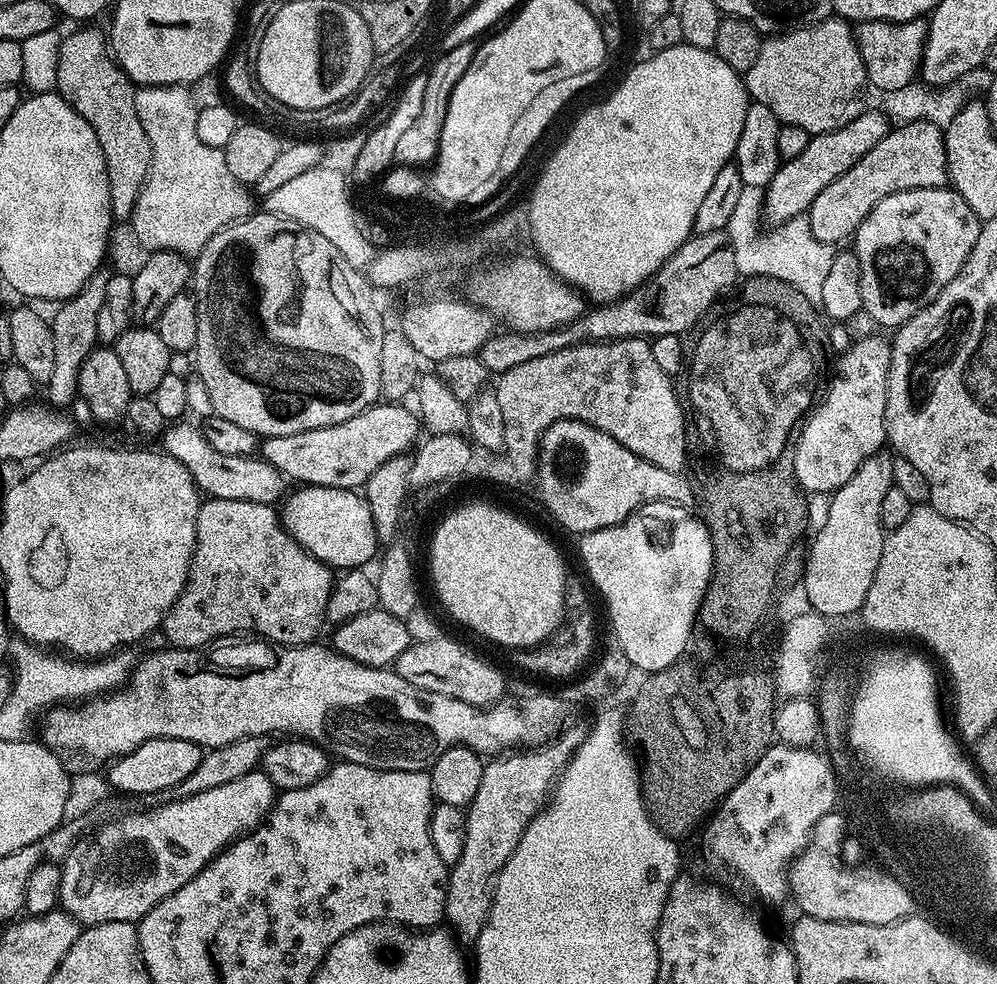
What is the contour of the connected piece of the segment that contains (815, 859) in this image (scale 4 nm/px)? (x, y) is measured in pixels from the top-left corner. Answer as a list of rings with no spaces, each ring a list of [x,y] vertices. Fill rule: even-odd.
[[[833,810],[821,818],[814,826],[812,837],[808,839],[808,846],[800,853],[798,859],[791,865],[788,878],[791,899],[803,915],[822,918],[826,922],[842,922],[843,924],[896,924],[900,920],[907,920],[913,915],[912,892],[907,892],[892,876],[879,867],[864,868],[865,866],[849,866],[845,864],[840,854],[840,846],[846,839],[844,820],[839,811]]]

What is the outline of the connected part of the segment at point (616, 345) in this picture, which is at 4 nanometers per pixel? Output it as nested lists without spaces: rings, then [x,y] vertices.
[[[647,339],[611,340],[602,344],[576,344],[554,354],[542,354],[542,358],[530,358],[514,370],[499,373],[500,380],[494,385],[498,407],[502,410],[502,423],[506,425],[506,442],[503,455],[514,464],[521,478],[533,475],[538,460],[540,436],[559,420],[581,420],[610,434],[626,446],[635,456],[662,466],[662,470],[683,473],[688,460],[688,437],[684,405],[674,387],[673,377],[667,376],[658,362],[654,362],[652,345]]]

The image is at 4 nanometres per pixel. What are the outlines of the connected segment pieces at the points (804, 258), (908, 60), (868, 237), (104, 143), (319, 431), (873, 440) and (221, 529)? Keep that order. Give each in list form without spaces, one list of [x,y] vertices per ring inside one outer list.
[[[744,186],[733,211],[733,217],[725,228],[731,249],[734,250],[737,273],[744,278],[756,276],[778,278],[805,294],[817,310],[821,309],[823,283],[826,282],[836,253],[835,245],[819,242],[810,230],[807,217],[804,216],[796,216],[786,223],[777,225],[770,230],[772,232],[760,236],[763,204],[763,189]]]
[[[923,19],[891,24],[885,20],[861,20],[855,25],[858,54],[862,54],[869,85],[880,94],[899,90],[917,79],[920,59],[924,57],[924,43],[928,25]]]
[[[951,186],[915,188],[882,198],[882,202],[878,202],[874,210],[866,214],[854,237],[863,311],[868,312],[881,329],[895,330],[907,320],[912,320],[914,314],[927,310],[935,300],[947,293],[948,283],[962,270],[970,250],[974,250],[974,242],[978,242],[981,223],[980,217],[970,210],[970,206],[966,206],[966,202]]]
[[[80,26],[77,32],[72,32],[69,36],[65,35],[60,42],[60,49],[58,50],[58,76],[55,86],[55,91],[63,100],[68,103],[78,114],[82,114],[82,118],[86,118],[86,122],[90,122],[90,130],[94,130],[94,134],[98,138],[98,146],[102,146],[102,158],[106,158],[106,174],[108,175],[108,185],[110,186],[110,210],[112,211],[113,221],[124,222],[131,221],[132,211],[138,202],[138,196],[142,194],[146,178],[150,174],[150,166],[152,165],[152,151],[150,150],[150,138],[146,138],[146,130],[142,130],[142,118],[138,118],[138,106],[136,105],[136,93],[138,91],[137,85],[133,84],[128,79],[128,75],[121,70],[120,65],[116,63],[116,57],[110,51],[110,45],[106,39],[103,31],[92,28],[96,26]]]
[[[377,402],[341,424],[302,430],[298,434],[266,436],[259,441],[258,452],[284,475],[285,481],[297,480],[297,485],[314,488],[360,490],[378,466],[405,455],[408,447],[413,443],[412,448],[421,439],[419,415],[404,406],[400,402]]]
[[[877,334],[874,336],[866,336],[855,341],[856,344],[853,348],[848,348],[842,355],[835,361],[835,376],[837,377],[836,386],[832,389],[832,395],[824,400],[819,401],[811,409],[810,415],[803,421],[803,428],[800,432],[800,437],[797,439],[796,453],[794,454],[794,474],[796,481],[799,482],[801,489],[805,493],[811,492],[825,492],[831,494],[837,492],[840,487],[846,482],[850,482],[852,475],[858,470],[858,466],[862,466],[864,462],[871,456],[876,455],[885,447],[886,437],[884,435],[884,419],[886,418],[886,386],[888,385],[888,375],[890,374],[890,358],[892,357],[892,345],[887,339],[883,340],[883,335]]]
[[[208,498],[198,509],[196,545],[188,581],[182,594],[166,614],[162,633],[168,639],[165,641],[173,648],[203,649],[213,642],[236,638],[241,634],[255,634],[281,646],[310,644],[319,637],[316,635],[319,634],[320,627],[325,627],[326,602],[332,593],[333,583],[333,569],[311,556],[285,530],[281,513],[273,505],[233,502],[231,498]]]

